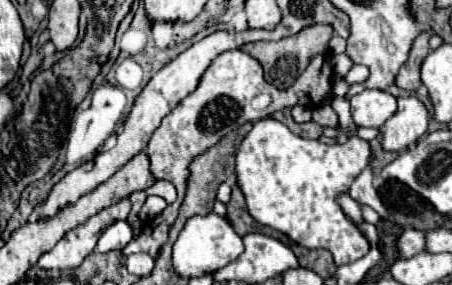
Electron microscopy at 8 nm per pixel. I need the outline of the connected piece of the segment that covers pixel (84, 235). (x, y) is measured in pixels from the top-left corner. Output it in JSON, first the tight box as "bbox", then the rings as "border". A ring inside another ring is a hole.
{"bbox":[38,199,130,269],"border":[[[122,199],[102,211],[98,211],[94,217],[90,217],[86,223],[74,227],[68,231],[52,251],[44,253],[38,259],[40,269],[72,269],[78,267],[86,255],[90,255],[96,247],[96,241],[116,221],[124,221],[130,213],[130,199]]]}

